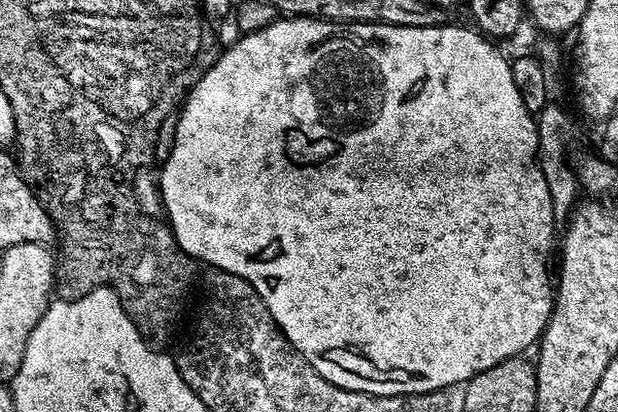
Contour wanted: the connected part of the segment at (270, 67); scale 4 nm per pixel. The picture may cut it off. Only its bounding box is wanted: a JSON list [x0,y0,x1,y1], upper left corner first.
[158,16,554,396]

